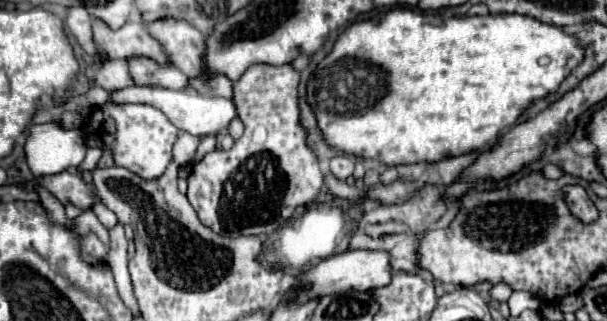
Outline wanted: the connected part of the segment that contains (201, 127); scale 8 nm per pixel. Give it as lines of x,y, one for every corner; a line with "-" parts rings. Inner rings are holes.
130,86
122,88
110,94
112,102
138,102
138,104
150,104
160,108
168,120
194,136
214,136
222,130
228,128
230,120
236,116
234,102
228,98
218,98
218,96
208,96
208,94
198,94
194,90
168,90
168,88
148,88
148,86

